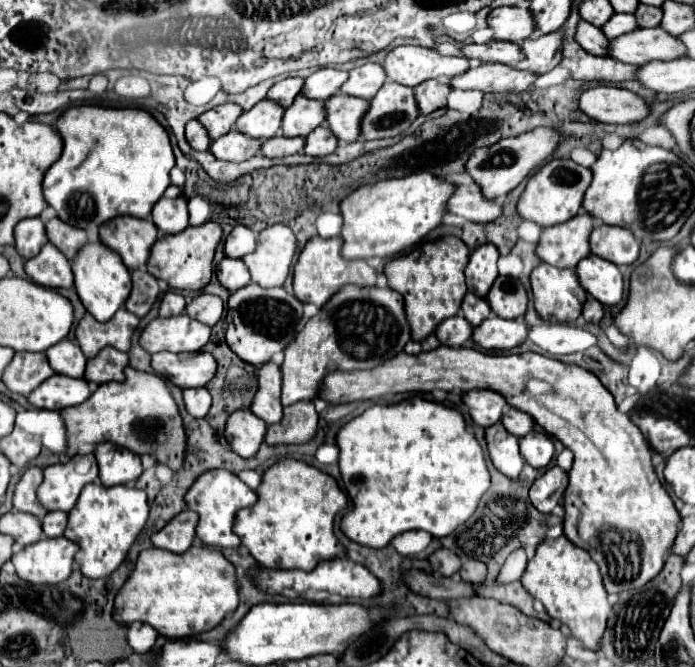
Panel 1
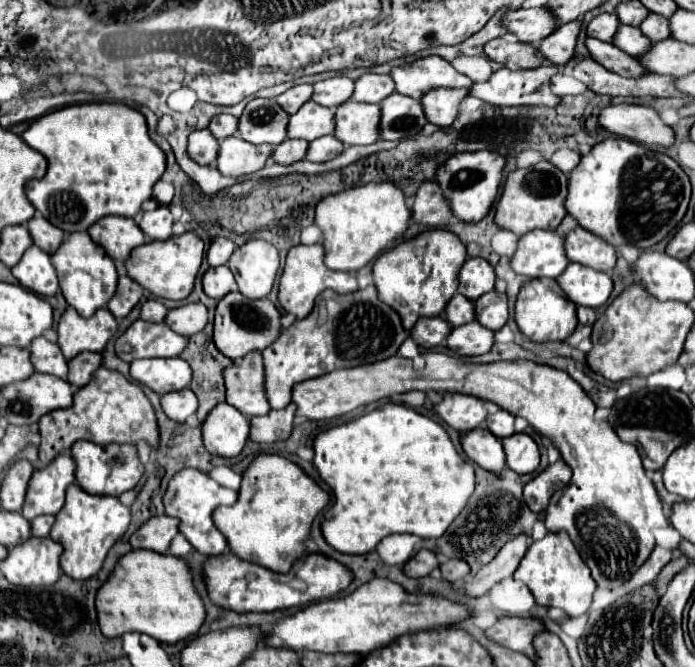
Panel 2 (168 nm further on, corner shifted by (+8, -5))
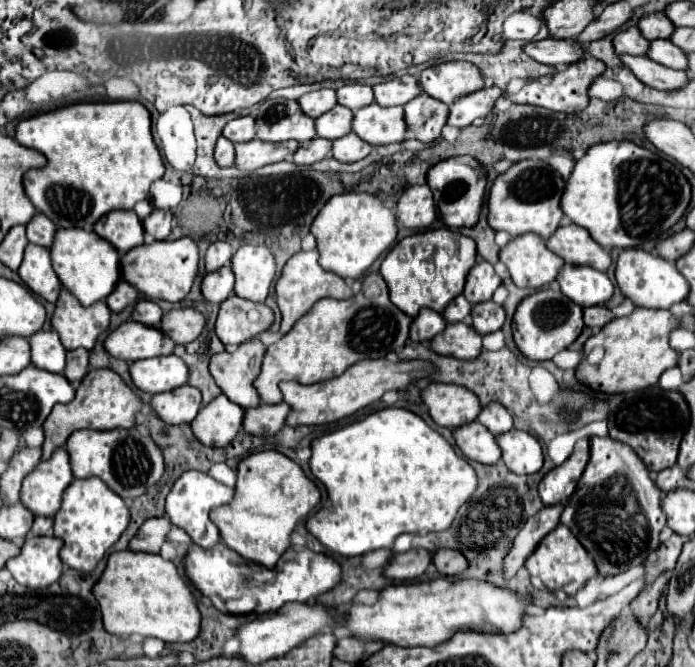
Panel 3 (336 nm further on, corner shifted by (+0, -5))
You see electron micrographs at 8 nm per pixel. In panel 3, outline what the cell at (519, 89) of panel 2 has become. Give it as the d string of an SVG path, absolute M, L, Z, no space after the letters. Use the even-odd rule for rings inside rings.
M588 56L576 64L570 64L566 70L558 70L554 76L552 76L552 82L550 84L540 84L540 80L530 80L524 84L524 88L516 94L504 94L504 98L512 100L514 104L532 104L532 106L542 106L542 108L548 108L548 110L554 110L554 112L564 112L564 114L574 114L574 112L582 112L588 102L590 102L590 96L588 96L588 88L592 86L592 82L602 76L606 70L606 64L604 62L598 62L596 58Z

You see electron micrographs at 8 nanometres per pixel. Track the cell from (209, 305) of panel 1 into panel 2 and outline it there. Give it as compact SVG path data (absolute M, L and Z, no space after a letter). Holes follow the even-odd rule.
M184 304L168 312L164 320L172 330L184 336L198 334L208 324L208 308L204 304Z

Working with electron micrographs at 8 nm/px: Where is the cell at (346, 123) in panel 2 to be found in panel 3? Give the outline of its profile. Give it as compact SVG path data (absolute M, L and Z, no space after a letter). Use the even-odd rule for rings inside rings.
M374 102L354 114L352 130L372 146L402 142L406 138L406 120L402 118L402 106L384 108Z

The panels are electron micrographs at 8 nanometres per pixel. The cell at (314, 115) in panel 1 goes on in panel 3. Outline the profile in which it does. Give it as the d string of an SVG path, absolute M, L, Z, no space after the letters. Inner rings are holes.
M338 104L334 110L322 114L320 118L314 120L316 122L316 132L318 132L318 136L328 138L328 140L342 138L350 132L352 118L354 118L354 112Z

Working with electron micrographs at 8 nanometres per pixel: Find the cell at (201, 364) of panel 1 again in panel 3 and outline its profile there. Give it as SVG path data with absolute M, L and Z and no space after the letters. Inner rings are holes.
M170 354L162 358L148 358L130 366L132 384L148 394L174 390L188 380L188 366L182 358Z

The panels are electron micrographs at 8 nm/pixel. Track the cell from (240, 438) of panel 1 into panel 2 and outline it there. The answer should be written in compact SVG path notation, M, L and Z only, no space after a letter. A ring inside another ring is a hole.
M218 404L202 424L204 446L210 454L234 458L250 438L250 420L230 404Z

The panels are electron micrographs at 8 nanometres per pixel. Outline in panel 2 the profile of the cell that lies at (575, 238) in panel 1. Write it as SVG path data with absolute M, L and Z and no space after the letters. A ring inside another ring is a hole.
M532 230L524 234L512 256L514 272L526 278L558 278L568 264L564 234L558 230Z

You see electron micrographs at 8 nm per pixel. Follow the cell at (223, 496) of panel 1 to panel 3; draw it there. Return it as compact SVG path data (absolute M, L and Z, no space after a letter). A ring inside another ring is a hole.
M190 470L190 472L184 472L174 482L170 494L166 496L166 514L174 526L182 528L192 538L192 542L196 542L202 548L212 548L220 540L220 534L218 534L218 528L214 526L214 522L208 518L208 512L210 512L210 508L228 504L232 500L232 496L234 496L234 488L220 484L218 480L214 480L212 476L208 476L204 472Z

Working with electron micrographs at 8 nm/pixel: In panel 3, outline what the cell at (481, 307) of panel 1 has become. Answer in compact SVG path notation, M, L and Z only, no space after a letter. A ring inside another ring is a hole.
M458 296L458 298L454 298L454 300L446 306L446 310L442 312L442 316L446 318L448 324L452 324L452 322L462 322L462 320L468 320L470 310L472 310L472 304L466 302L464 296Z

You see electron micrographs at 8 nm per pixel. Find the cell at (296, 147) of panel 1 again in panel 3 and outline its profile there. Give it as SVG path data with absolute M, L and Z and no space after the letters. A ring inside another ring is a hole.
M314 138L300 146L300 150L294 154L294 164L314 164L332 154L332 140L326 138Z

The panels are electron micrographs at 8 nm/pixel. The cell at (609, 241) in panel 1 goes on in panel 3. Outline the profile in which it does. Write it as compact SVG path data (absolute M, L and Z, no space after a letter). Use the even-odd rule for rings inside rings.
M576 224L560 226L546 240L546 248L558 254L566 264L586 264L600 272L606 272L612 264L610 254L596 244L582 226Z

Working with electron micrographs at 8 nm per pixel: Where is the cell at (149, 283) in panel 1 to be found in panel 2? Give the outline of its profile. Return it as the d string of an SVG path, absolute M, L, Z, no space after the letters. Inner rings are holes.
M120 276L118 290L114 298L108 302L108 308L118 320L126 318L128 312L140 302L142 294L144 294L144 288L138 282L134 282L130 276Z

